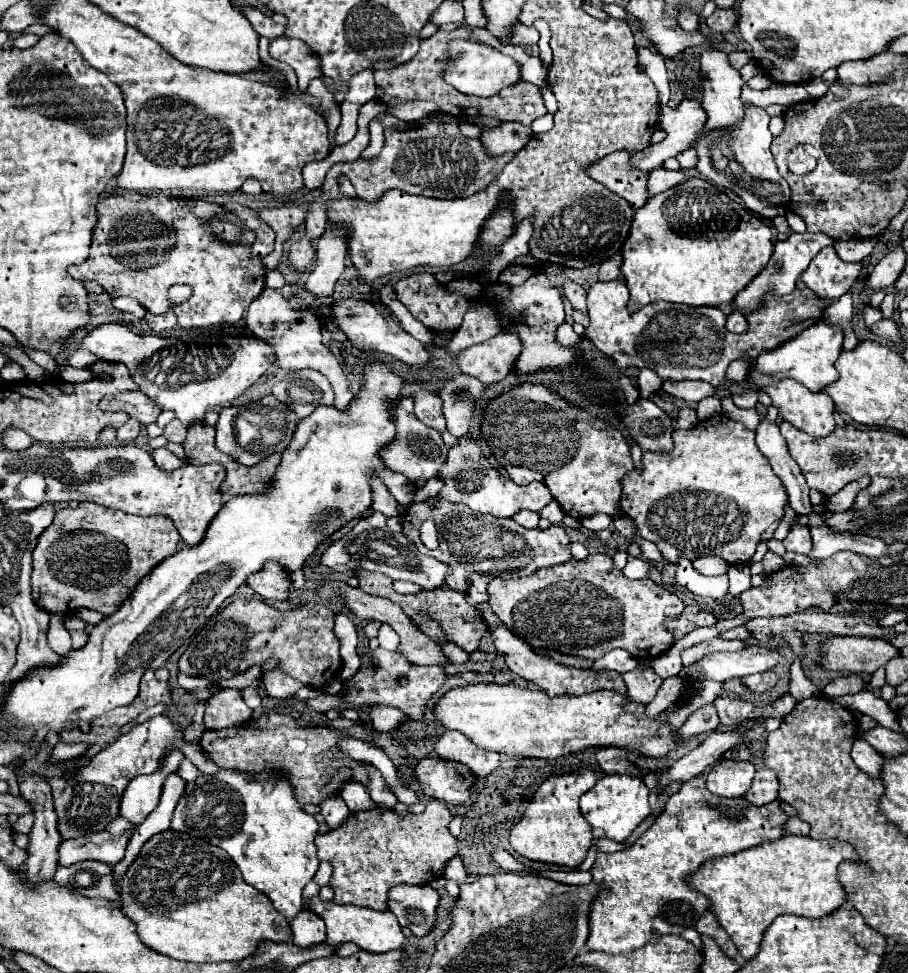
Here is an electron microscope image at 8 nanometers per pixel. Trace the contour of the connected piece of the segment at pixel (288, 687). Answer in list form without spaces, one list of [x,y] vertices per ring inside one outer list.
[[[275,667],[263,673],[261,683],[265,687],[267,697],[273,697],[273,699],[291,699],[303,687],[297,679],[289,677],[281,667]]]

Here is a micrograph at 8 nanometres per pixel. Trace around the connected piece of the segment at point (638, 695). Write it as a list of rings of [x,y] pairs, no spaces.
[[[637,665],[633,671],[622,674],[627,688],[627,695],[641,703],[651,703],[657,695],[663,679],[649,667],[649,665]]]

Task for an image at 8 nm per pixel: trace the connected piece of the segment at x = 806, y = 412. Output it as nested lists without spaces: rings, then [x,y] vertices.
[[[783,379],[773,385],[761,387],[779,409],[779,415],[793,423],[795,427],[811,433],[811,435],[829,435],[835,427],[833,419],[833,399],[823,395],[813,395],[801,383],[793,379]]]

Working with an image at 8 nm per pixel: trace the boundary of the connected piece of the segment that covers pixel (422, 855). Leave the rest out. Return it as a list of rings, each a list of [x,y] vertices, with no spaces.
[[[429,801],[427,811],[423,815],[399,815],[391,809],[369,809],[351,813],[349,819],[325,833],[317,835],[317,857],[323,861],[331,861],[333,875],[331,875],[331,887],[335,891],[337,903],[349,903],[359,907],[371,907],[375,911],[387,911],[387,899],[389,889],[395,885],[427,885],[433,881],[433,877],[443,877],[443,869],[451,857],[457,855],[457,839],[449,833],[447,825],[453,819],[449,807],[441,801]]]

